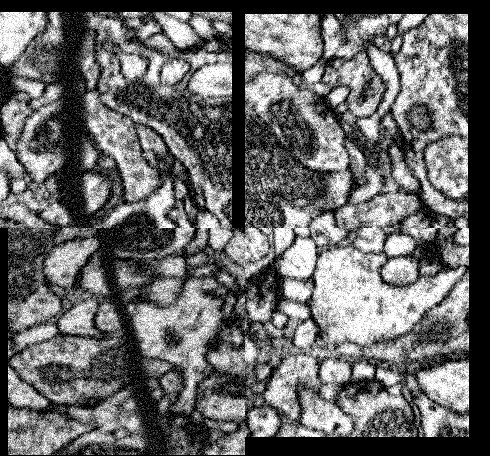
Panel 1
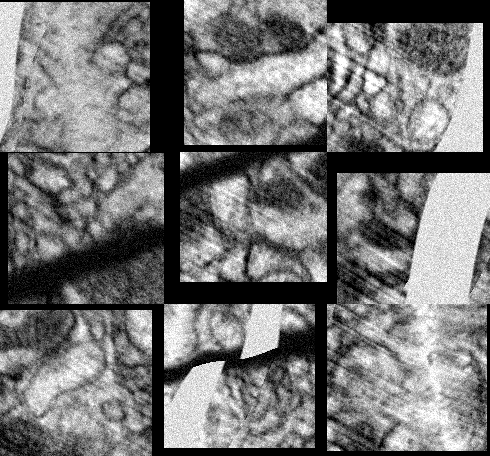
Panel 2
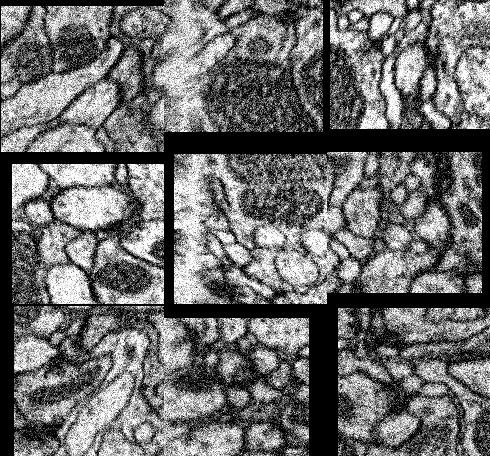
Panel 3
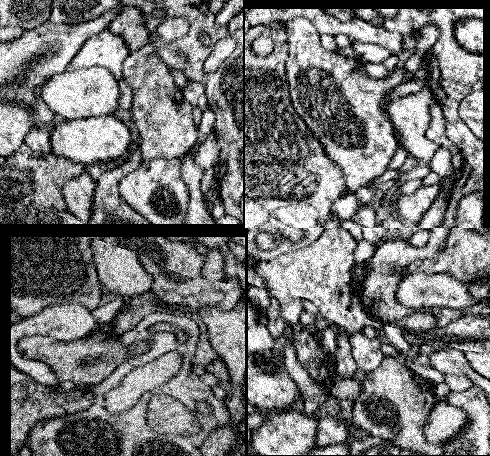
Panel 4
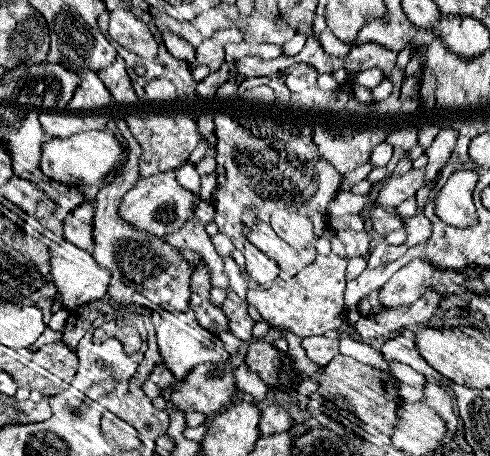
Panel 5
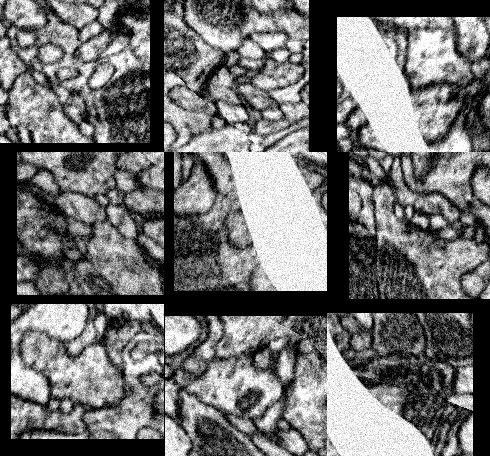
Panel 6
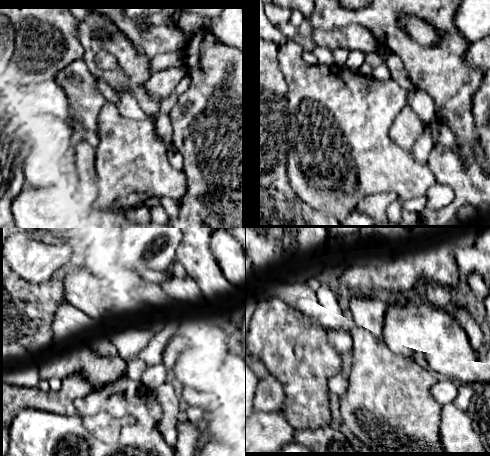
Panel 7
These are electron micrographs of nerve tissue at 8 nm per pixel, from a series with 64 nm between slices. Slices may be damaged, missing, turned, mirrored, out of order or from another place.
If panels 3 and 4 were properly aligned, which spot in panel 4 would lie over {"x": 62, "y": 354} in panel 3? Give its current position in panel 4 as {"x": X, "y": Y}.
{"x": 102, "y": 327}

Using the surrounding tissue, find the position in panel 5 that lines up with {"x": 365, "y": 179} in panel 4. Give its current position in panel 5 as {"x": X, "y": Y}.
{"x": 362, "y": 167}

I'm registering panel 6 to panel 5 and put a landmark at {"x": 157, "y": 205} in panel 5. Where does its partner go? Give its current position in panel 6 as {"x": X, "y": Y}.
{"x": 238, "y": 390}

